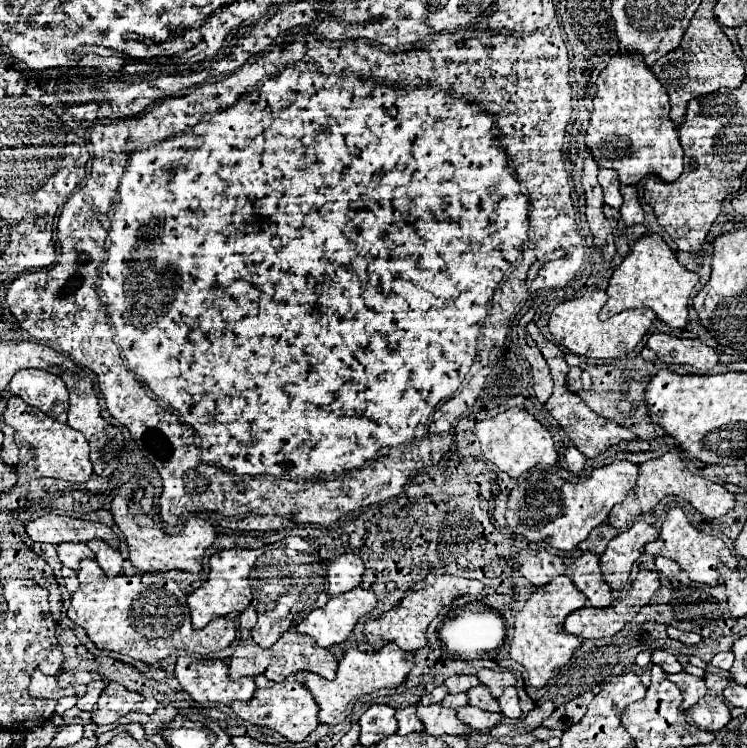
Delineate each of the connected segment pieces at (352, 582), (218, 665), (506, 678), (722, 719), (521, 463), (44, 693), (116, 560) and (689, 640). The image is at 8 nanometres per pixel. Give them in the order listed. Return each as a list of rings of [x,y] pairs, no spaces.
[[[357,554],[335,556],[327,568],[327,572],[329,572],[327,574],[329,594],[339,596],[339,594],[345,594],[345,592],[357,588],[361,584],[363,570],[365,570],[363,560]]]
[[[179,656],[175,664],[175,676],[181,688],[199,704],[231,704],[235,700],[249,700],[255,692],[253,678],[231,680],[223,660],[201,662],[193,656]]]
[[[479,670],[477,678],[481,684],[489,686],[489,690],[495,698],[499,698],[505,688],[515,686],[515,676],[507,670]]]
[[[705,694],[695,706],[685,712],[685,720],[701,730],[717,732],[731,720],[731,714],[721,696]]]
[[[509,408],[491,420],[477,422],[475,434],[481,442],[481,450],[485,458],[491,460],[495,466],[499,466],[511,478],[519,478],[523,472],[533,468],[535,464],[551,466],[559,458],[553,446],[551,432],[545,426],[541,426],[525,408]]]
[[[35,672],[31,678],[29,686],[31,696],[35,698],[63,698],[63,696],[83,696],[85,686],[69,686],[69,688],[59,688],[55,676],[45,676],[41,672]]]
[[[91,540],[87,546],[95,552],[97,562],[99,562],[99,566],[103,568],[103,572],[105,572],[107,576],[117,576],[117,574],[121,574],[123,558],[121,558],[119,550],[111,548],[107,542],[101,542],[101,540]]]
[[[673,626],[667,628],[667,634],[669,634],[669,638],[675,638],[675,640],[679,640],[679,642],[683,642],[683,644],[699,644],[699,642],[701,642],[701,636],[699,636],[699,634],[681,632],[681,630],[673,628]]]

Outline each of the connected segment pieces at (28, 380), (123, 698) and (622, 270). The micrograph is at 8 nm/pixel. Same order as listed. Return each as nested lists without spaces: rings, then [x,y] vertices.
[[[19,370],[9,390],[13,396],[21,396],[25,404],[39,408],[53,420],[67,422],[67,406],[69,406],[69,392],[59,376],[45,372],[45,370]]]
[[[109,682],[105,690],[101,692],[93,712],[91,712],[91,722],[93,724],[113,724],[121,716],[129,712],[143,712],[143,714],[153,714],[159,702],[155,698],[143,698],[137,692],[131,692],[123,688],[117,682]]]
[[[647,234],[641,240],[637,240],[625,260],[619,264],[619,268],[613,272],[607,288],[607,304],[599,312],[601,320],[611,318],[613,314],[619,314],[629,308],[651,308],[659,320],[663,320],[671,328],[685,328],[687,324],[687,310],[689,310],[689,296],[695,284],[699,282],[699,276],[695,272],[689,272],[683,268],[671,248],[663,242],[659,234]]]

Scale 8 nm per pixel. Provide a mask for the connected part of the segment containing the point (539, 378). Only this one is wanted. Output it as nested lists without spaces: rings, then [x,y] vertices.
[[[535,366],[535,374],[533,374],[533,390],[535,396],[541,404],[545,404],[553,392],[553,380],[549,374],[547,366]]]

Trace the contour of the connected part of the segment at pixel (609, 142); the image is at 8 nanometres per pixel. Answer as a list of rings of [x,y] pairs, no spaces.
[[[633,54],[611,56],[611,62],[597,78],[599,90],[593,100],[595,110],[589,120],[589,130],[585,134],[585,142],[587,142],[591,156],[595,158],[595,162],[601,168],[613,168],[613,160],[617,160],[619,164],[627,164],[625,170],[619,168],[623,174],[619,174],[619,170],[615,170],[621,184],[635,186],[641,178],[645,178],[649,174],[655,174],[663,182],[675,182],[683,170],[684,150],[680,144],[677,127],[669,118],[669,110],[671,110],[669,96],[667,96],[667,90],[653,76],[653,72],[641,60],[643,58],[633,56]]]

